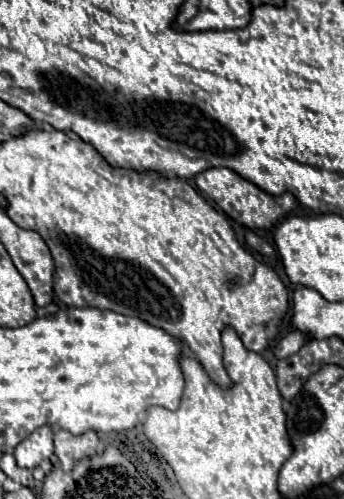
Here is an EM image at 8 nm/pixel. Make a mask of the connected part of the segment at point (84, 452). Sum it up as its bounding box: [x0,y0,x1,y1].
[55,430,99,472]

